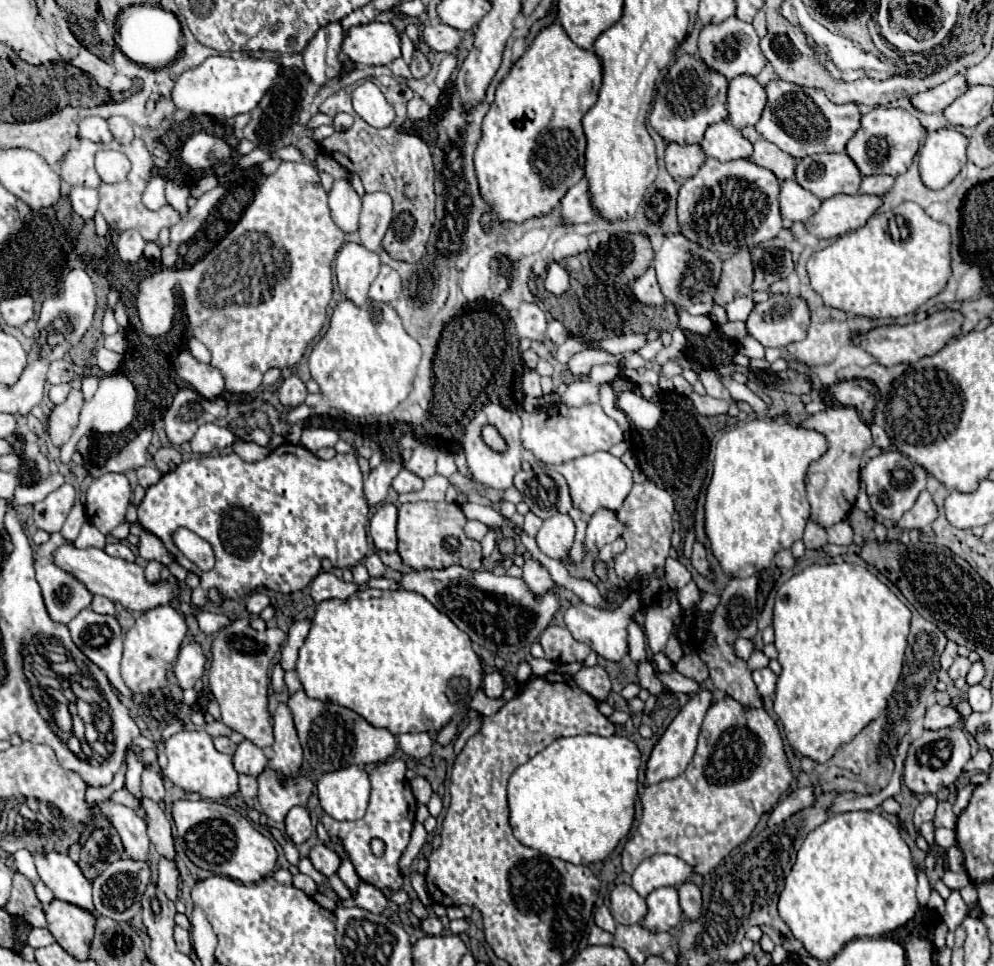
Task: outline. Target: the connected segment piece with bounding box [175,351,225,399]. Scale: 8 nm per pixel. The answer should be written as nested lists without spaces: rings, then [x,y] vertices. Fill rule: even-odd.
[[[189,351],[179,353],[175,367],[177,367],[179,377],[205,399],[217,399],[225,391],[223,375],[219,375],[219,371],[215,371],[215,367],[193,359],[193,355]]]

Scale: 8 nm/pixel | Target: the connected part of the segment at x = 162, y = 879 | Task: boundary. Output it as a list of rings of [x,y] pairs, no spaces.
[[[161,857],[161,861],[159,861],[159,873],[157,873],[157,887],[171,901],[177,899],[177,879],[179,879],[177,865],[173,861],[167,861],[165,857]]]

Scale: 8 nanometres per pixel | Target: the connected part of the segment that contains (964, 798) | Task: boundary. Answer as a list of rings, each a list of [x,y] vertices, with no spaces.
[[[967,783],[967,785],[963,787],[963,791],[959,791],[959,793],[957,793],[955,803],[953,803],[953,813],[955,813],[955,815],[959,815],[959,813],[967,807],[967,803],[969,803],[969,799],[971,799],[971,791],[973,791],[973,789],[975,789],[975,785],[969,785],[969,783]]]

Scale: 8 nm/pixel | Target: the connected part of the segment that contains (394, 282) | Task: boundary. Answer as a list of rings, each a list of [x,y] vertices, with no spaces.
[[[381,265],[381,271],[377,275],[377,279],[371,285],[369,297],[373,301],[381,301],[381,303],[393,303],[397,301],[401,291],[401,279],[399,273],[395,269],[391,269],[389,265]]]

